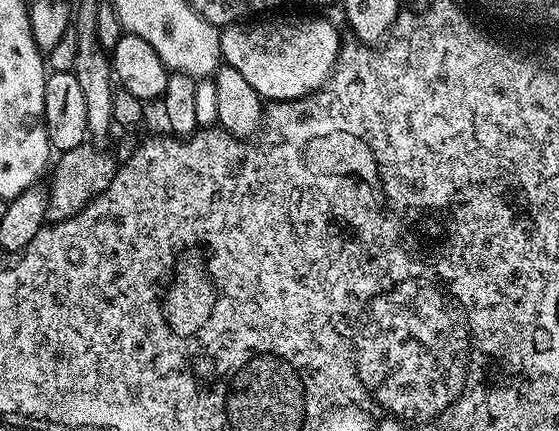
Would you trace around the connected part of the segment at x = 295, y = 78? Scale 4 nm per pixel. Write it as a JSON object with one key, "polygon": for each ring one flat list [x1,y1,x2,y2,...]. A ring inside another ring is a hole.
{"polygon":[[304,18,301,22,264,22,268,20,252,20,247,24,233,24,223,27,220,30,220,56,227,65,238,68,238,73,249,82,250,88,254,88,261,99,273,102,286,102,293,98,302,98,306,94,311,94,323,87,332,77,332,69,336,66,336,57,340,54,340,44,342,35,331,26,324,18]]}

